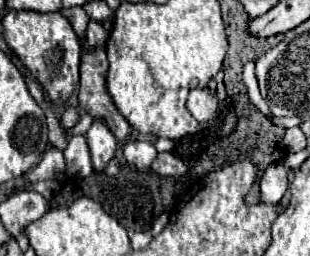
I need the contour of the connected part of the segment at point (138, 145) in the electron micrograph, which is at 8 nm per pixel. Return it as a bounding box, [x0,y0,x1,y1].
[124,141,158,171]

